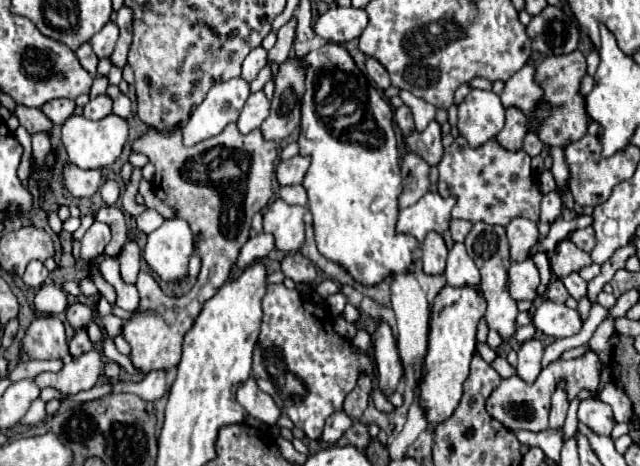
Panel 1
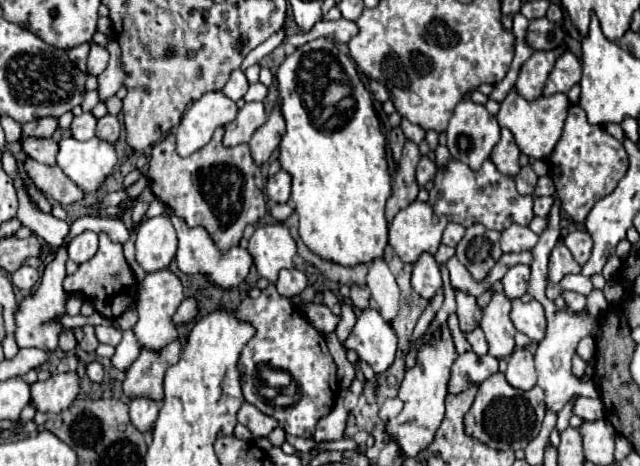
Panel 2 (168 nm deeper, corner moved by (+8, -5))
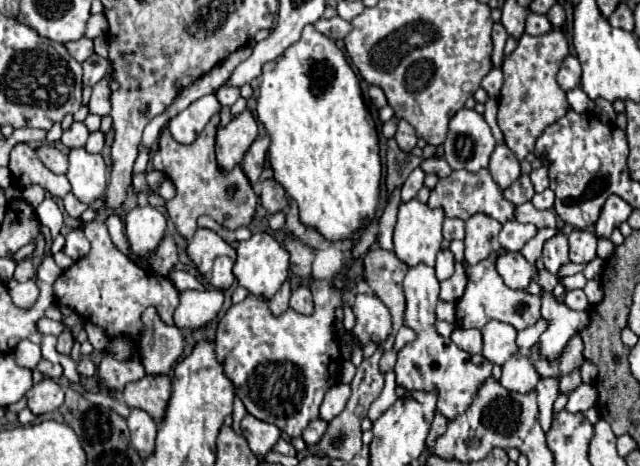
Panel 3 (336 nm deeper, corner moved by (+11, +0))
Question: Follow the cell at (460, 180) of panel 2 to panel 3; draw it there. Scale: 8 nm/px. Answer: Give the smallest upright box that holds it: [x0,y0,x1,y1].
[428,168,516,224]

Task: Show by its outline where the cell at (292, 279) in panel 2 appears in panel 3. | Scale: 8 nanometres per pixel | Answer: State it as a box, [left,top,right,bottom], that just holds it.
[270,280,290,314]

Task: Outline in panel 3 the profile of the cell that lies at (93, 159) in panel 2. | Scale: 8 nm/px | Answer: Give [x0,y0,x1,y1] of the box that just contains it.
[68,148,108,210]

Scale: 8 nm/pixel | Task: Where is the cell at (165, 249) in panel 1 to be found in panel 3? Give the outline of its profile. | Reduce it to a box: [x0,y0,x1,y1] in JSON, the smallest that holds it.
[124,206,166,256]

